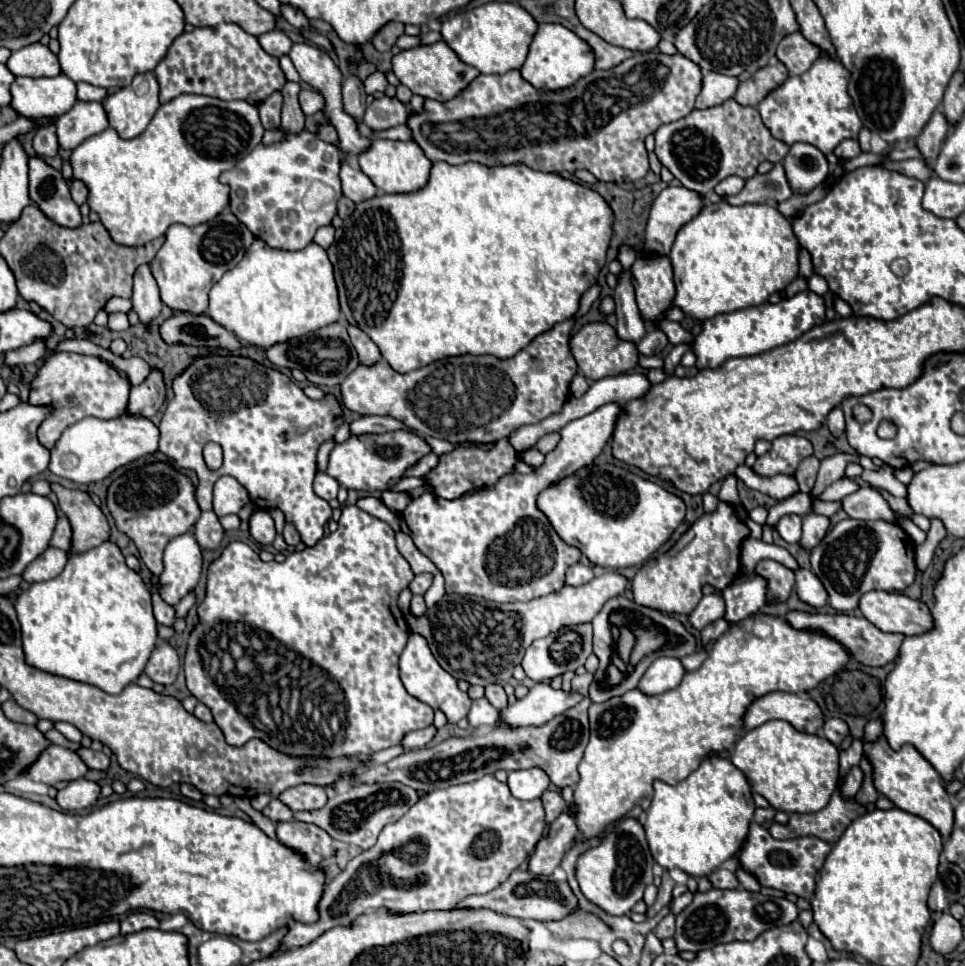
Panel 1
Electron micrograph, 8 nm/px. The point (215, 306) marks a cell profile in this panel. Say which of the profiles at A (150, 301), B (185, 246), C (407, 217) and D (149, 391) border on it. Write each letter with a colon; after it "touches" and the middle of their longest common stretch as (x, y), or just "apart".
A: apart
B: touches (224, 273)
C: touches (335, 282)
D: apart

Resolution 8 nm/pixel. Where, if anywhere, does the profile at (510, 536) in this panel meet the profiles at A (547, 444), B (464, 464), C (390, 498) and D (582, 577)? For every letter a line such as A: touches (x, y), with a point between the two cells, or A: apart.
A: touches (556, 444)
B: touches (472, 490)
C: touches (405, 507)
D: touches (564, 577)

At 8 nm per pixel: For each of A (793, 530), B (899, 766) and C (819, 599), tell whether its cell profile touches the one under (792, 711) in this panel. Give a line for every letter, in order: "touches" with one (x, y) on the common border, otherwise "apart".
A: apart
B: apart
C: apart

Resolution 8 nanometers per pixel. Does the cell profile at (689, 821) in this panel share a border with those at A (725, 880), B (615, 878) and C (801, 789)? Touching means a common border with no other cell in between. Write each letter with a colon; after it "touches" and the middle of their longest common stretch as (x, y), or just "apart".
A: touches (713, 870)
B: touches (647, 843)
C: touches (741, 771)

